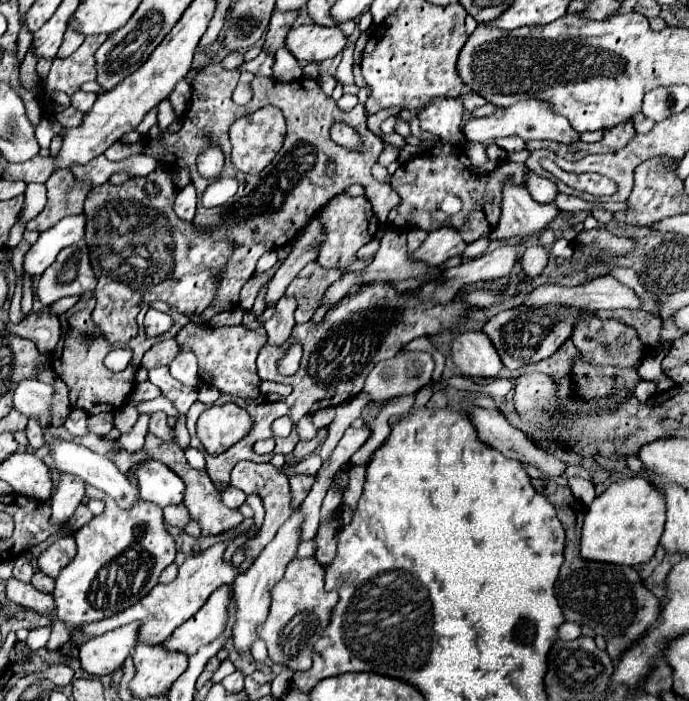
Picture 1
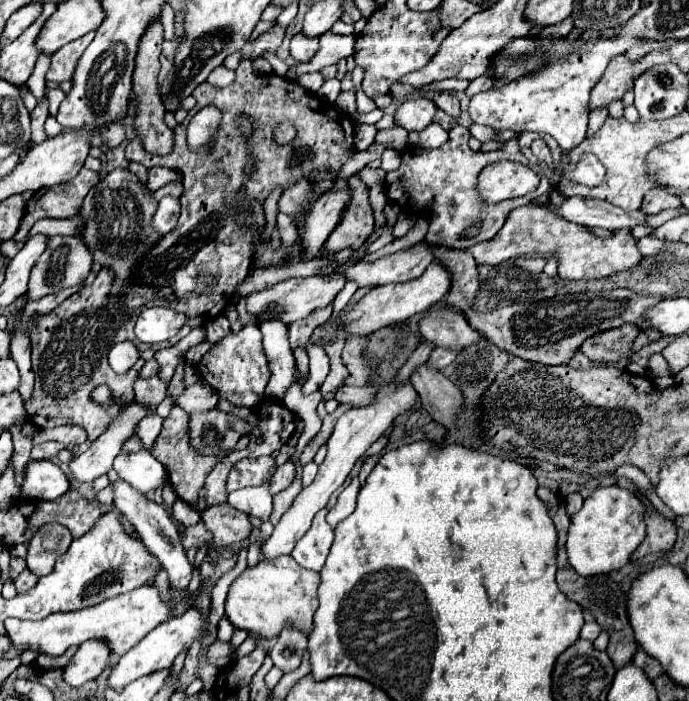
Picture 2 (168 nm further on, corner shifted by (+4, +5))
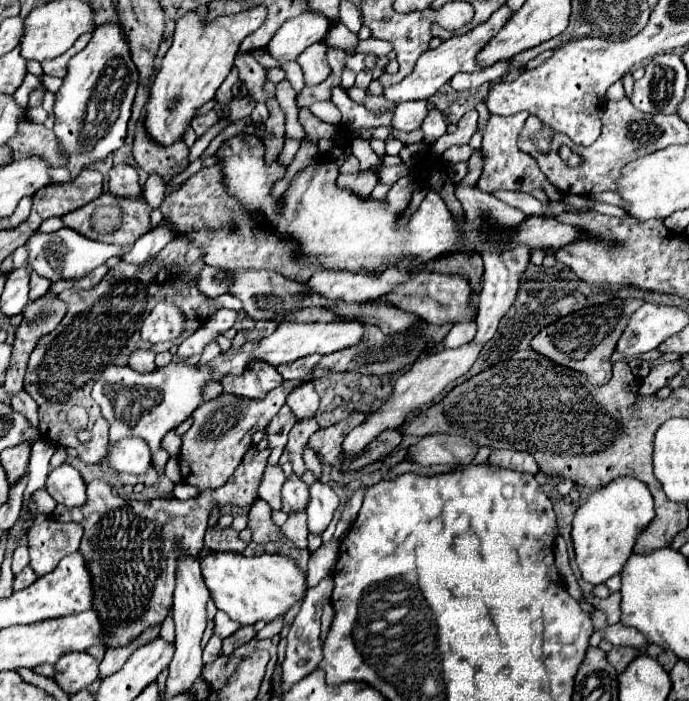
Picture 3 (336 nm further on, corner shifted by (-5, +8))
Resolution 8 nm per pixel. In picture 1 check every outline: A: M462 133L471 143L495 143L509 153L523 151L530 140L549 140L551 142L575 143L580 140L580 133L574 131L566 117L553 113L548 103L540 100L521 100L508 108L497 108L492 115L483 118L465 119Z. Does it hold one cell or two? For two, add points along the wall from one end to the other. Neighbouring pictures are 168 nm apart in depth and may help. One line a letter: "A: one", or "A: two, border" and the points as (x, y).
A: two, border (526, 141), (520, 136), (512, 134), (498, 137), (493, 142)

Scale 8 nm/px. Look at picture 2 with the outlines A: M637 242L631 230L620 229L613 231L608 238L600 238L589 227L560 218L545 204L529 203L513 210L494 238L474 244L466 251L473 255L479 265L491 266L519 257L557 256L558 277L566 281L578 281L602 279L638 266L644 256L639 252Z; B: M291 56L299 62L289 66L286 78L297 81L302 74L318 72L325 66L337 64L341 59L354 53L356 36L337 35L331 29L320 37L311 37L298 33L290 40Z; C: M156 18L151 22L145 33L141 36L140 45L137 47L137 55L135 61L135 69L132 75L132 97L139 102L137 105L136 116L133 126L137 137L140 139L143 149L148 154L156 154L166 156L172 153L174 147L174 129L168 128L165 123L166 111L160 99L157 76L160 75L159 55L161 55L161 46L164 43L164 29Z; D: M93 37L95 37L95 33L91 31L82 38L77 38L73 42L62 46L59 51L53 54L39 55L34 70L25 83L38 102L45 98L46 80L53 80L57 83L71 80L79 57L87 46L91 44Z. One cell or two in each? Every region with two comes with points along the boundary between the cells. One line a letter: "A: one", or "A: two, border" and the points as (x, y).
A: one
B: two, border (319, 37), (318, 49), (315, 55), (308, 62), (299, 63)
C: one
D: two, border (53, 54), (50, 57), (50, 63), (44, 75), (46, 79)

